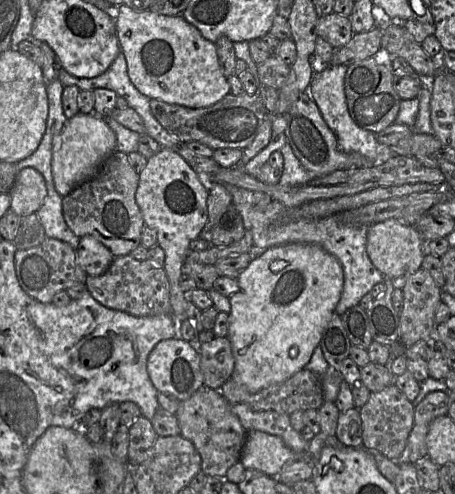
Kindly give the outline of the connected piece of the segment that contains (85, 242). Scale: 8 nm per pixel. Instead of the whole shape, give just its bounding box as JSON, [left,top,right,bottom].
[75,236,115,277]

